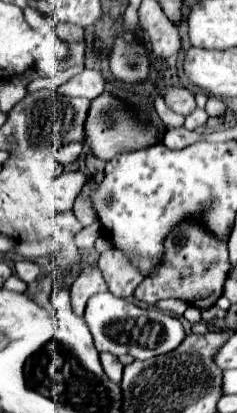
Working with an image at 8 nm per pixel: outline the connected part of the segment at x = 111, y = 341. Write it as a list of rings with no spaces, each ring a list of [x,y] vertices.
[[[110,291],[92,295],[88,299],[84,319],[94,337],[96,349],[108,351],[116,357],[130,353],[134,359],[150,359],[176,349],[184,339],[184,327],[174,315],[168,315],[160,309],[142,309],[126,299],[112,295]]]

